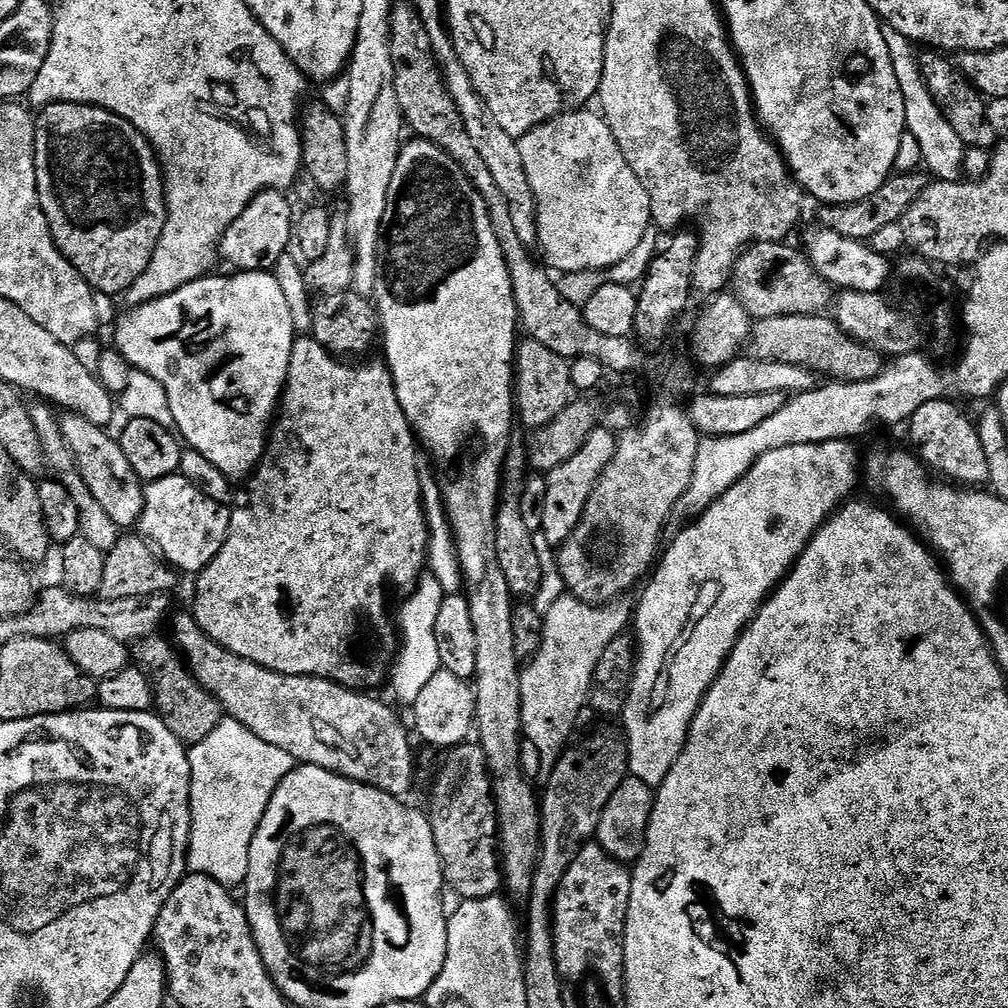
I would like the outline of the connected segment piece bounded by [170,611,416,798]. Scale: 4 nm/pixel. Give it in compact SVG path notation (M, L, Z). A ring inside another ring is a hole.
M191 611L175 616L176 613L170 620L171 639L192 669L192 677L218 701L227 719L237 720L246 726L246 730L250 730L250 734L258 734L262 742L270 742L270 746L286 750L286 754L293 756L300 764L313 764L397 798L407 797L407 792L412 788L412 779L416 776L416 768L412 765L412 744L408 741L403 722L392 713L391 703L383 704L372 696L360 696L364 694L321 676L287 676L266 670L214 642L214 638L210 638L202 626L198 626Z

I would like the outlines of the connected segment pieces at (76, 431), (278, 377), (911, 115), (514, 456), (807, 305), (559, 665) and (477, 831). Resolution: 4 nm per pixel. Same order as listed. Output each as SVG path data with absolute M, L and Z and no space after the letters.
M69 412L60 416L62 438L66 438L66 446L76 459L76 468L82 474L86 486L90 486L90 494L94 494L97 502L104 507L108 517L122 530L132 530L140 523L140 515L144 509L145 485L134 474L134 466L122 454L122 446L115 435L107 436L105 429L94 426L94 422L86 422L78 414Z
M237 271L232 274L236 276L216 275L202 276L199 280L192 280L186 286L148 304L129 307L127 309L129 312L121 318L120 325L116 328L114 347L122 354L122 358L126 358L126 362L133 370L150 374L150 378L162 382L162 390L166 390L166 398L170 398L170 414L174 414L176 432L182 437L183 443L189 448L198 450L198 454L204 455L205 458L210 458L210 462L214 462L214 466L218 466L218 470L222 470L222 474L226 474L229 480L240 482L256 471L257 464L264 456L270 425L278 411L280 397L284 395L284 384L288 380L290 370L290 354L294 342L298 339L298 333L294 326L294 318L290 314L290 306L286 303L286 294L282 294L282 286L272 272Z
M890 27L884 28L884 37L886 50L890 50L890 62L894 62L894 74L898 74L898 86L902 86L902 102L906 102L906 132L910 140L916 143L916 148L924 159L923 167L936 180L961 179L966 146L962 138L958 138L954 126L946 122L938 102L934 102L928 89L928 81L920 72L918 52L915 52L917 49L913 41L907 40L905 36L898 34L898 30Z
M513 443L504 458L500 503L496 506L494 546L498 554L498 566L502 570L503 577L506 578L506 586L516 598L532 598L544 580L544 564L540 561L539 550L536 549L537 537L526 528L525 519L522 518L522 494L524 483L529 475L528 453L525 445Z
M757 240L749 244L732 267L731 295L736 296L751 314L753 321L778 318L790 314L818 316L833 303L834 289L814 270L807 255L799 247L791 248L788 242Z
M564 594L561 600L554 601L544 612L542 646L520 674L520 726L526 740L537 746L544 774L554 770L558 758L573 739L576 719L589 703L594 688L592 679L598 658L602 658L602 650L606 650L614 638L625 635L627 628L624 627L632 616L632 608L626 601L621 598L597 606Z
M465 742L457 744L455 748L447 753L448 756L444 760L444 765L440 768L440 773L436 776L436 781L432 784L432 813L430 819L432 821L432 846L438 854L441 866L444 867L444 883L449 889L452 888L457 892L457 897L466 900L477 900L478 898L486 898L487 896L495 896L502 888L502 849L500 847L500 821L496 818L496 798L492 794L492 775L488 773L488 763L486 762L486 754L484 747L478 742Z

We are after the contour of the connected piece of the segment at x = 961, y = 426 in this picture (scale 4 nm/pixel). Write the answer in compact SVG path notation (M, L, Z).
M941 398L926 402L918 406L918 410L914 410L907 433L912 438L911 447L933 473L941 472L936 474L945 481L955 482L960 486L987 485L990 466L986 466L986 454L982 451L982 442L978 438L973 417L968 417L958 405L952 403L956 402Z

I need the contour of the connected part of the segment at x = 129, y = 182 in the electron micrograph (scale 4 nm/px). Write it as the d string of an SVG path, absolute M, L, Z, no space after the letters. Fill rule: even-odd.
M50 104L44 112L35 117L36 124L36 168L37 194L41 209L49 223L50 234L58 250L71 262L78 274L92 287L93 293L104 296L116 296L127 293L128 287L136 281L150 266L150 258L162 238L162 230L168 217L168 199L164 197L164 173L152 144L139 132L131 122L123 120L118 114L107 112L104 108L93 108L90 104Z

